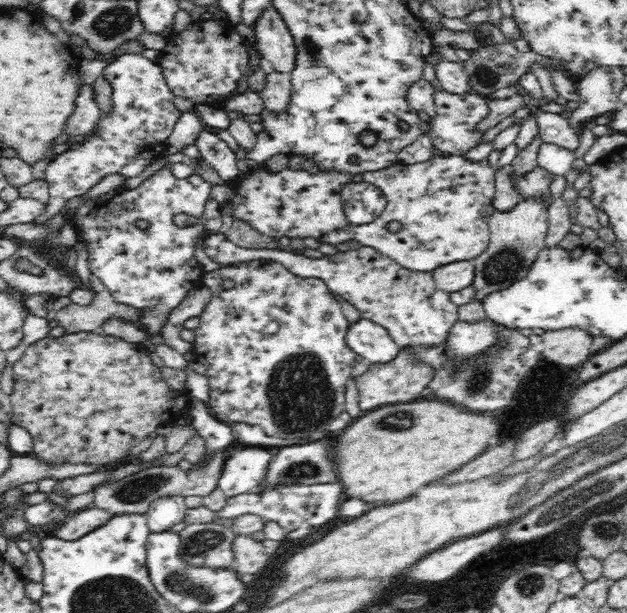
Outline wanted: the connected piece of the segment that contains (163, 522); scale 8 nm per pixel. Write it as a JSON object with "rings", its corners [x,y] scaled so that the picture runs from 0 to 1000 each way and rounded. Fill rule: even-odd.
{"rings":[[[260,811],[244,816],[230,842],[238,869],[265,868],[297,842],[292,811]]]}

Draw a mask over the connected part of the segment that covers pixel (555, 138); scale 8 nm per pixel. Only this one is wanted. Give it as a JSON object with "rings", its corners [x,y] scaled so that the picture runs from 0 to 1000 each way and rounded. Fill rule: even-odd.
{"rings":[[[861,175],[852,176],[856,188],[858,215],[864,232],[887,235],[915,248],[925,238],[923,212],[909,206],[906,194],[884,183],[869,183]]]}

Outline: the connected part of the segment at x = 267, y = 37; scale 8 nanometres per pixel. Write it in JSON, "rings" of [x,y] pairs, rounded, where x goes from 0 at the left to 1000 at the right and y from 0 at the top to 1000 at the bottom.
{"rings":[[[424,15],[404,44],[407,75],[419,98],[440,117],[466,117],[472,108],[474,77],[458,39],[440,15]]]}

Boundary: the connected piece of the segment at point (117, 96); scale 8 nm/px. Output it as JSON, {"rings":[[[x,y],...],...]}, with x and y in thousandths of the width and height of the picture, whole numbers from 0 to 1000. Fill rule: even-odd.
{"rings":[[[198,86],[175,101],[163,122],[179,144],[179,183],[164,186],[153,202],[153,219],[123,241],[102,246],[73,271],[78,316],[73,343],[51,362],[70,362],[99,347],[110,323],[132,318],[171,284],[191,282],[201,290],[223,285],[236,263],[265,248],[268,225],[289,181],[278,171],[279,157],[265,139],[252,101],[223,88]]]}

